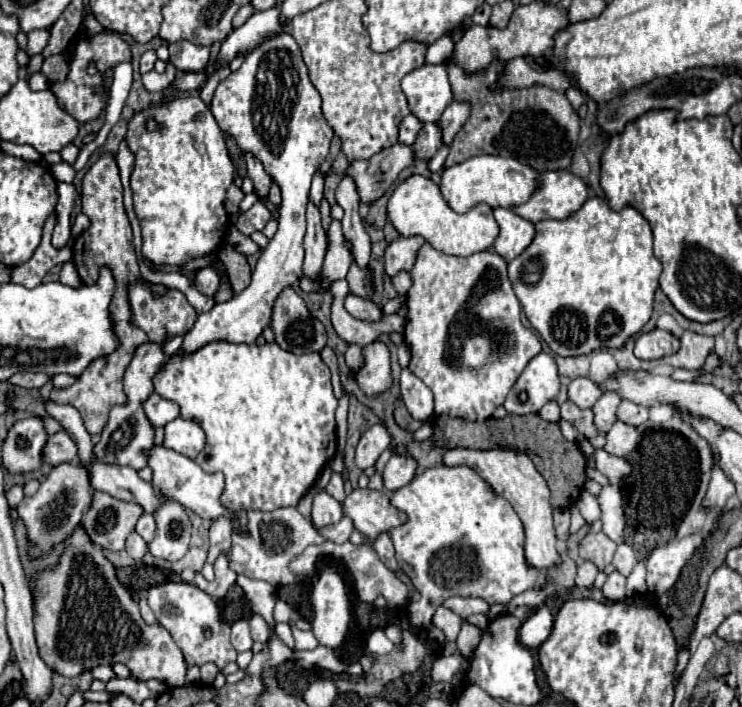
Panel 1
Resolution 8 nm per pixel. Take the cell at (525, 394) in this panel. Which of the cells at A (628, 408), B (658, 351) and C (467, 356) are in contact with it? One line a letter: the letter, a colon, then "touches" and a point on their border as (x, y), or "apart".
A: apart
B: apart
C: touches (519, 375)

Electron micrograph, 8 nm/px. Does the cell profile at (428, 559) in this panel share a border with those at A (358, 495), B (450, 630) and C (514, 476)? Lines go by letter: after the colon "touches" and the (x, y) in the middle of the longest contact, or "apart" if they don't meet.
A: touches (397, 509)
B: touches (435, 612)
C: touches (511, 507)

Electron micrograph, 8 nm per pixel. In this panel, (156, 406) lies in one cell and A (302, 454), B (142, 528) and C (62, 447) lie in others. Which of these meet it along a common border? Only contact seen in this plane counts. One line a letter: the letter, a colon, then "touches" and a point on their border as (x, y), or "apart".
A: touches (170, 400)
B: apart
C: apart

